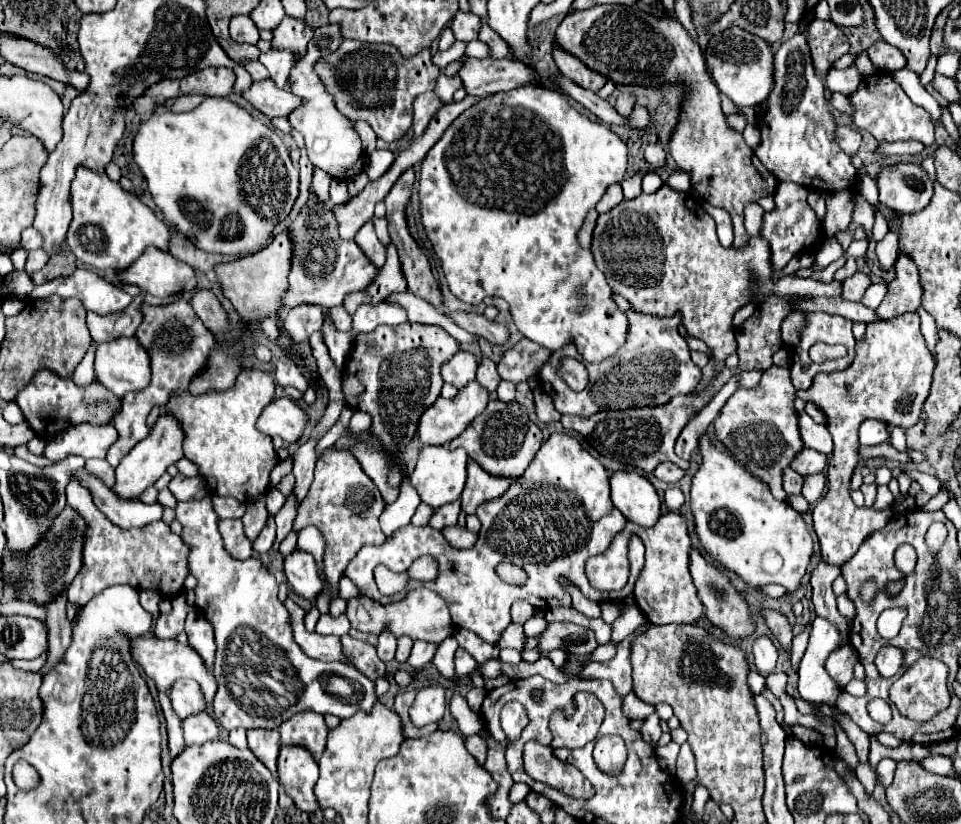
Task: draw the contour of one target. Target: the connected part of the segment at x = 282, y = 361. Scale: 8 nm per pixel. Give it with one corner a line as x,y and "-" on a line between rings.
282,355
276,365
274,365
274,377
276,377
276,383
282,385
282,387
296,387
298,391
306,391
308,389
308,383
304,379
304,375
300,373
300,369
296,369
296,363
288,357
288,355

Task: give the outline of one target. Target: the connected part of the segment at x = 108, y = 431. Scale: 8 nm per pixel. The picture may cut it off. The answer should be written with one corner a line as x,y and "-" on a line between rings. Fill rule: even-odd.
80,423
66,433
58,433
56,437
46,439
44,457
58,463
66,455
82,455
84,459
98,457
104,459
108,447
116,441
118,433
112,423
106,425
92,425
92,423

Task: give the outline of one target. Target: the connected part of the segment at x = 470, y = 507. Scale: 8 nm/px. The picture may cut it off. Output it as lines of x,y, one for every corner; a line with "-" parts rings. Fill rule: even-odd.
468,459
468,479
466,479
466,487
460,497
462,511
468,515
474,515
476,507
480,503
500,497
510,487
512,481
514,479
494,477
494,475
486,473
484,469
480,469
480,465
476,465
476,461

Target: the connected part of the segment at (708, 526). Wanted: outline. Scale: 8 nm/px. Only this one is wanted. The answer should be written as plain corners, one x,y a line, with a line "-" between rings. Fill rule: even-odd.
708,435
700,437
700,449
702,463
692,477
690,509
704,551
752,587
778,583
796,591
812,557
812,537
802,515
786,501
774,499
768,485
750,475
728,453
716,451

